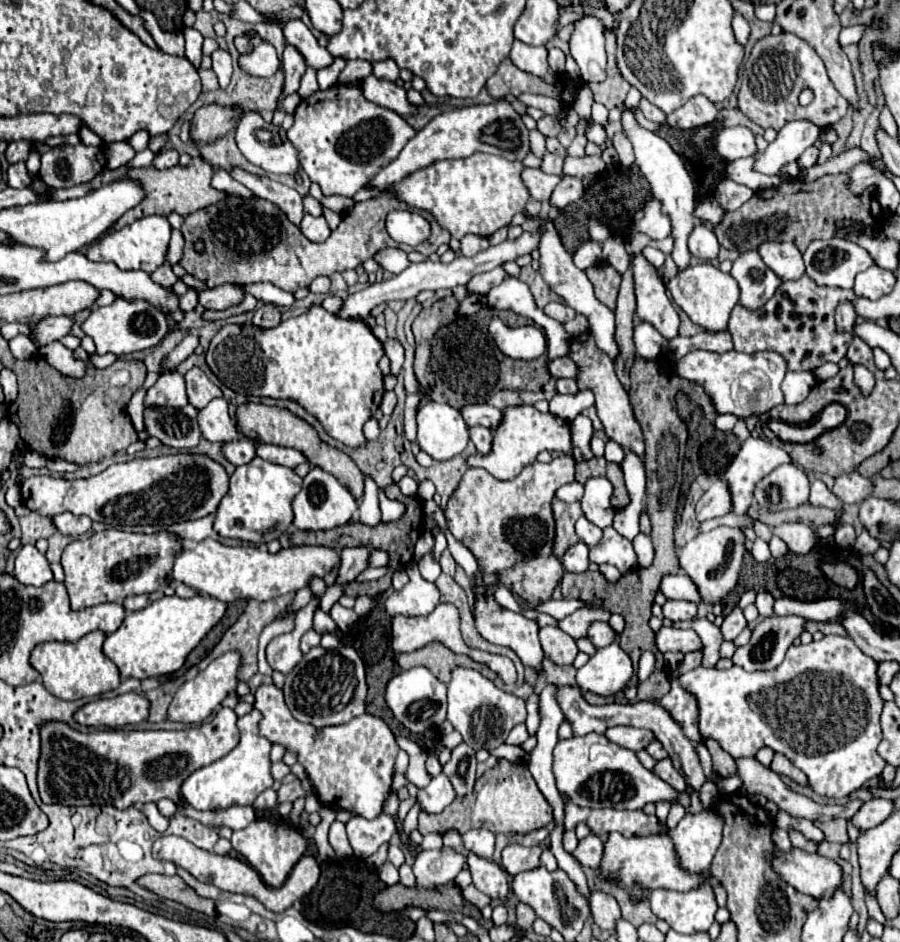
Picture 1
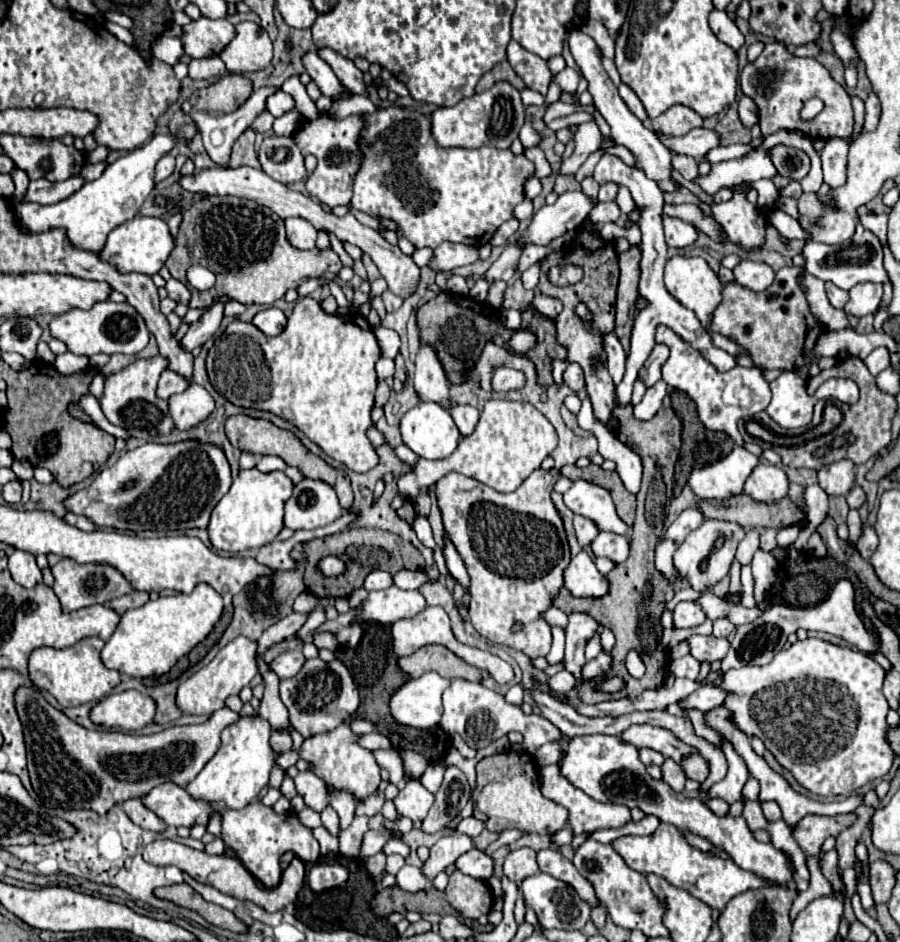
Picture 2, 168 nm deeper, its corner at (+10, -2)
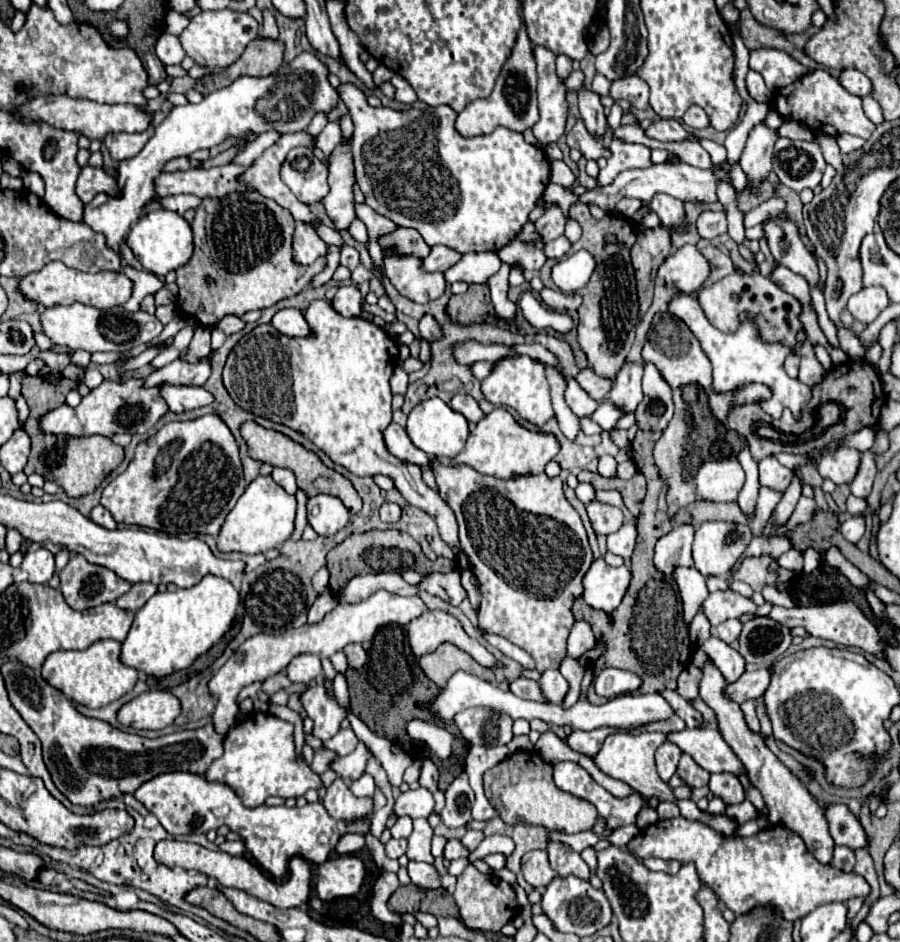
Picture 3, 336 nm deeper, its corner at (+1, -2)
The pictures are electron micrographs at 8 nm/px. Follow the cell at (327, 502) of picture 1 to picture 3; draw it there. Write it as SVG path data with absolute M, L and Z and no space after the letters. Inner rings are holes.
M328 494L308 500L308 522L318 534L336 534L348 524L348 508Z

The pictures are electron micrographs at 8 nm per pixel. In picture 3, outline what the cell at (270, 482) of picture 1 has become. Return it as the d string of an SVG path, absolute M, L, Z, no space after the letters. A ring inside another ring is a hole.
M258 476L226 516L226 522L218 536L218 550L260 554L272 548L280 548L294 532L294 518L296 518L296 498L290 496L282 486L278 486L272 480L272 476Z

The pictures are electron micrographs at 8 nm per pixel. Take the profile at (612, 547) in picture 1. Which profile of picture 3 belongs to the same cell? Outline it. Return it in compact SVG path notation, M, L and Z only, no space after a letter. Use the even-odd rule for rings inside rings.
M622 508L622 512L624 512L624 524L618 532L608 534L608 550L624 558L624 562L630 562L636 544L636 518L626 508Z

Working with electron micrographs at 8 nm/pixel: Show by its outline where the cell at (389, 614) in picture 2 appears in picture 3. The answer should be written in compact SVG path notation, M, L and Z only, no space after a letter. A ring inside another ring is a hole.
M378 590L376 594L372 594L364 602L358 602L358 604L338 604L318 624L304 624L300 628L286 630L284 634L278 634L278 636L256 634L256 636L248 638L234 652L234 656L208 682L208 686L212 690L212 696L218 700L218 706L216 706L214 714L212 714L214 728L216 730L222 728L222 736L224 736L230 730L230 726L234 724L234 718L236 718L236 712L238 712L238 706L236 706L238 692L244 686L252 684L252 682L262 682L268 676L278 674L280 670L284 670L290 664L290 660L294 656L298 656L298 654L316 654L320 658L330 658L332 654L344 650L348 644L354 644L354 642L362 644L366 640L372 640L372 636L376 634L376 630L380 626L386 626L386 624L406 626L406 624L410 624L424 610L426 610L426 606L420 600L420 596L404 598L404 596L386 592L386 590Z

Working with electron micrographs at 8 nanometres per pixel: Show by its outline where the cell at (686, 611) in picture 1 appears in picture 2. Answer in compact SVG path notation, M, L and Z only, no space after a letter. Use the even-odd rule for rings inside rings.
M679 602L673 608L675 628L693 628L705 622L705 612L695 602Z

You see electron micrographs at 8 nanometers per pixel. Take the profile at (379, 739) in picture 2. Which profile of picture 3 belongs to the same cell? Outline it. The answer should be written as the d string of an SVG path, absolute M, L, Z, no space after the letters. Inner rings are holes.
M346 728L346 730L340 730L334 738L330 738L330 740L326 740L324 742L324 748L328 748L328 750L334 750L334 752L338 752L340 756L348 756L356 746L358 746L358 738L356 738L356 734L350 730L350 728Z

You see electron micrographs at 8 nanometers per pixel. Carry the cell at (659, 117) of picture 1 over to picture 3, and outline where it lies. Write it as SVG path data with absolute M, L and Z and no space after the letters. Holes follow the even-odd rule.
M638 76L614 80L610 86L610 96L614 100L628 100L638 110L648 108L648 86Z

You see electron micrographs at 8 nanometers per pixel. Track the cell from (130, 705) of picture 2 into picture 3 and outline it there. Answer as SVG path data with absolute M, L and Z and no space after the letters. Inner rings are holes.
M148 690L124 704L118 712L118 720L136 730L162 730L170 726L180 712L182 704L172 692Z

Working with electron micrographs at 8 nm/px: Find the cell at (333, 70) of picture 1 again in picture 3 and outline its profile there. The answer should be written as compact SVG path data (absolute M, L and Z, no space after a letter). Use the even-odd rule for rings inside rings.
M316 114L314 118L312 118L312 122L310 122L310 126L306 128L306 132L312 136L312 140L316 142L318 140L318 136L320 136L320 132L324 130L324 126L326 126L326 114Z

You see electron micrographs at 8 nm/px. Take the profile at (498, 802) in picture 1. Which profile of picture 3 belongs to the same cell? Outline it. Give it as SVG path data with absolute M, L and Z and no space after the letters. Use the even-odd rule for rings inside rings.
M516 752L490 768L484 774L484 790L492 806L508 824L526 822L534 826L544 826L548 832L556 830L564 834L576 834L592 830L598 820L598 810L592 802L564 792L554 784L552 766L544 762L536 752Z

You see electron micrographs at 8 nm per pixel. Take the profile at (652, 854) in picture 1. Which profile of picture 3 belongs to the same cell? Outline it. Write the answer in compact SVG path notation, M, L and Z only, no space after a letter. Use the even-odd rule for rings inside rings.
M682 816L672 820L658 820L644 828L628 850L638 858L664 858L664 860L692 860L704 884L736 914L748 914L754 908L770 908L784 920L804 918L810 910L826 902L848 902L850 898L868 898L870 884L854 872L844 872L832 864L820 864L806 848L804 840L784 828L768 826L766 830L742 838L724 836L702 822L690 822Z

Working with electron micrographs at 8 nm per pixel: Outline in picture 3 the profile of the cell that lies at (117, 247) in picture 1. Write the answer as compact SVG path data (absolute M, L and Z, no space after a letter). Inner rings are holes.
M152 210L146 216L142 216L128 232L126 242L132 248L134 256L140 260L140 264L144 266L144 270L156 276L166 276L170 270L178 270L194 254L190 224L180 214L170 210Z

